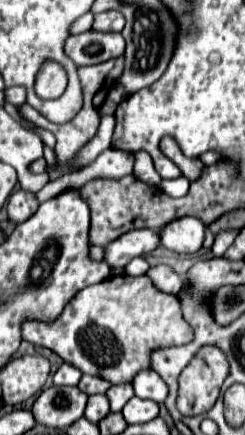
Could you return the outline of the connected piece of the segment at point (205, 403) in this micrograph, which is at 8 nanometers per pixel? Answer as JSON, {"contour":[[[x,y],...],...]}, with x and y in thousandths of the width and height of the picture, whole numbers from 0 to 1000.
{"contour":[[[829,798],[731,867],[722,940],[755,959],[845,949],[878,931],[927,857],[935,839],[910,807]]]}

